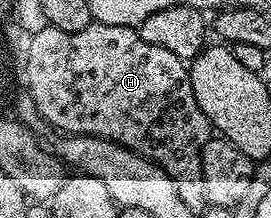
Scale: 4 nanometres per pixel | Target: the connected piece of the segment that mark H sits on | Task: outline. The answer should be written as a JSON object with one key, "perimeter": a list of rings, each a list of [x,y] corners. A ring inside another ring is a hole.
{"perimeter":[[[96,21],[89,23],[87,29],[79,29],[75,33],[67,33],[63,29],[55,29],[51,26],[45,26],[42,31],[34,31],[28,36],[29,48],[25,51],[25,79],[29,82],[28,98],[33,100],[37,107],[38,116],[42,120],[46,119],[51,126],[57,130],[57,133],[66,135],[90,135],[100,139],[109,139],[112,143],[123,145],[143,157],[147,157],[155,165],[159,165],[171,176],[178,185],[201,182],[201,150],[203,145],[211,137],[211,128],[209,118],[199,109],[199,101],[195,101],[195,93],[191,89],[191,77],[186,60],[180,59],[162,46],[153,45],[148,41],[143,41],[138,28],[124,27],[123,25],[103,25]]]}

